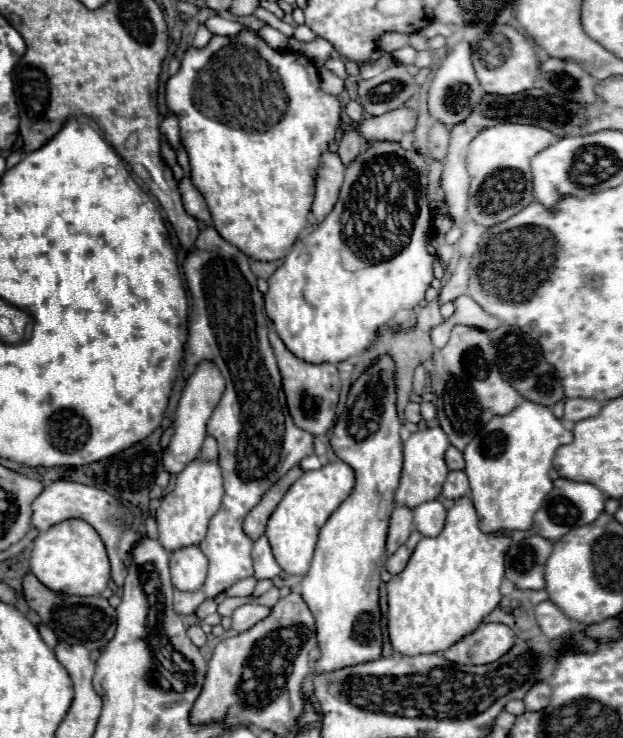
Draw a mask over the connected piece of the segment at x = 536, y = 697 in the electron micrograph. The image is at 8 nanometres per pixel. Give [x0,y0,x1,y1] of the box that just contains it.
[524,681,550,711]

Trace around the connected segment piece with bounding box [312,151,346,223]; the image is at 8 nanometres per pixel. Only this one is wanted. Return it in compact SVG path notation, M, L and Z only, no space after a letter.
M324 151L320 157L320 169L316 179L316 197L312 205L312 213L320 223L334 207L342 179L344 179L344 163L340 161L338 153Z

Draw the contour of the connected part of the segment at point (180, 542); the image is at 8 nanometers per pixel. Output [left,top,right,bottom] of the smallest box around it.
[156,457,224,551]

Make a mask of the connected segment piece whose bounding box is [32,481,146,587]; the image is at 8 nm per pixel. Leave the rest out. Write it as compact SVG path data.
M54 481L52 485L48 485L44 489L44 493L34 501L32 505L34 515L32 515L32 525L40 531L50 529L52 525L78 517L84 519L86 523L90 523L98 535L102 537L108 557L110 557L110 565L112 565L112 579L118 587L122 587L124 577L128 573L128 565L130 565L130 553L132 549L138 545L138 541L144 535L142 531L142 521L144 521L144 511L130 503L124 503L124 515L122 515L122 503L112 497L110 493L106 493L104 489L98 487L90 487L84 483L76 483L76 481Z

